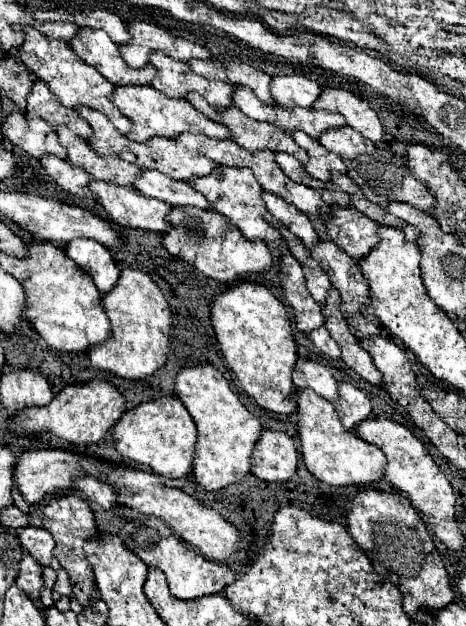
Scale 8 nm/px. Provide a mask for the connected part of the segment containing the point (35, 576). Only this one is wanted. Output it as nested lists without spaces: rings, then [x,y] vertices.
[[[26,554],[26,558],[20,564],[20,574],[18,574],[18,588],[26,592],[26,596],[34,602],[40,600],[40,592],[44,588],[44,580],[42,580],[42,566],[30,556]]]

